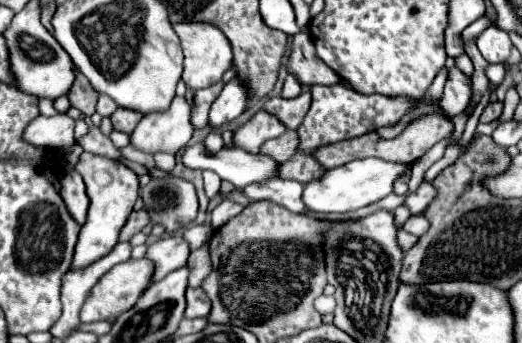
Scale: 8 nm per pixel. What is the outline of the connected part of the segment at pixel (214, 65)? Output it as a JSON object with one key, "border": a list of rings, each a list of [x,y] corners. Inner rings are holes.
{"border":[[[185,22],[185,24],[175,24],[173,28],[181,38],[181,46],[185,54],[183,82],[193,90],[219,82],[225,70],[232,66],[233,60],[232,48],[225,34],[215,24],[207,24],[207,22]]]}

